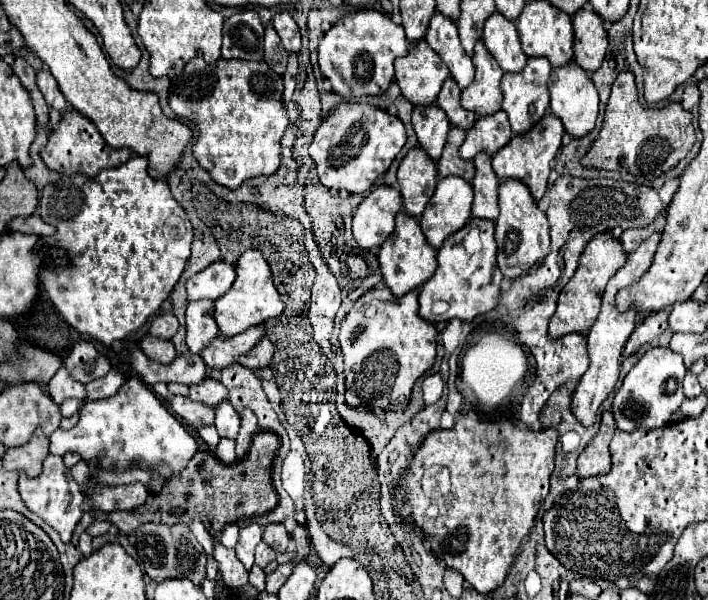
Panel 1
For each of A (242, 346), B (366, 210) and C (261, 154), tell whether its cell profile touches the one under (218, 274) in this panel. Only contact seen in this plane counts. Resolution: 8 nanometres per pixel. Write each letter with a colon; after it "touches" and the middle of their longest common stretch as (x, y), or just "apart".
A: apart
B: apart
C: apart

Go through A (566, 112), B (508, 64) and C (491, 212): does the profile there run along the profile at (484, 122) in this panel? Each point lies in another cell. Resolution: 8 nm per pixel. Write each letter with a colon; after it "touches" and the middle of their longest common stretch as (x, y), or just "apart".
A: apart
B: apart
C: touches (482, 151)

